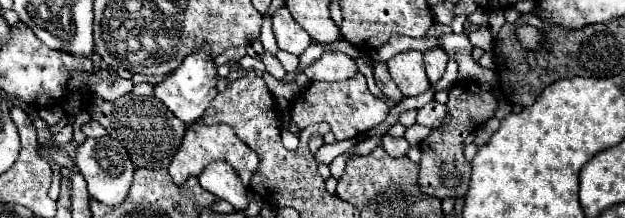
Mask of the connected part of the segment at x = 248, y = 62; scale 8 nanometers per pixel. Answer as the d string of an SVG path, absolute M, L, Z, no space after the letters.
M249 55L244 56L238 61L238 67L243 70L259 70L261 72L265 71L265 66L263 62L259 59L250 57Z

